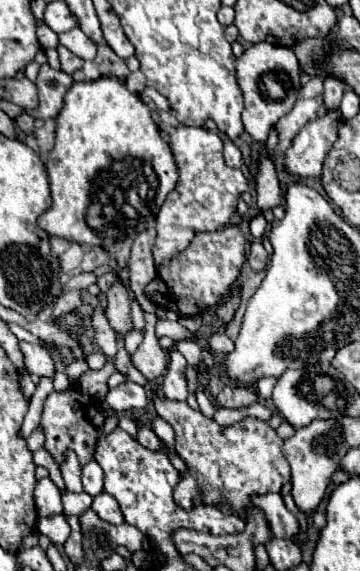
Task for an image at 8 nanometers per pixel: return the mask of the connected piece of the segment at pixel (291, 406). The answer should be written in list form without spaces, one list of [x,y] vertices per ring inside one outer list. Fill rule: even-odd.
[[[305,368],[299,370],[287,370],[281,374],[275,390],[273,390],[273,402],[277,410],[285,416],[287,422],[291,422],[295,428],[307,426],[317,418],[339,418],[343,412],[339,408],[329,410],[323,404],[313,404],[307,398],[299,394],[299,384],[305,376]]]

